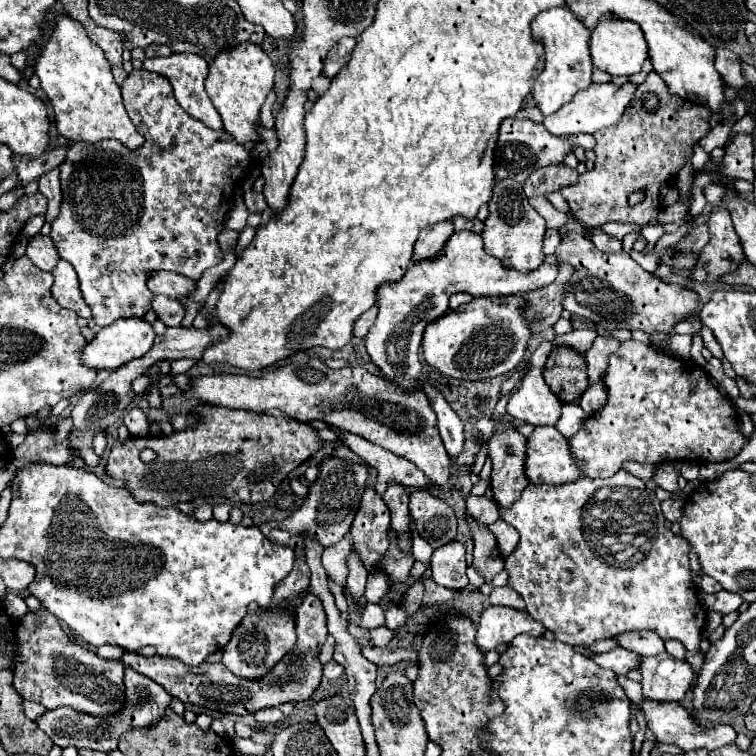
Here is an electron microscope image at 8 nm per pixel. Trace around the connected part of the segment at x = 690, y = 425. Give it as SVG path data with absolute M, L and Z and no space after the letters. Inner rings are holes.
M628 340L610 354L604 384L608 402L570 438L570 452L584 462L584 476L610 478L622 468L624 460L648 464L660 464L662 460L726 462L748 444L748 438L738 428L738 414L732 402L692 362Z

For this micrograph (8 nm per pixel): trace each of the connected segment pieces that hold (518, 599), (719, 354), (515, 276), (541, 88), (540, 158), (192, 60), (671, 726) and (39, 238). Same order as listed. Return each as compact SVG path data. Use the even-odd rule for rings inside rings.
M510 586L494 588L492 594L490 594L490 604L510 606L510 608L516 608L516 610L522 610L522 608L524 608L524 600L522 600L522 596L520 596L514 588L510 588Z
M702 326L702 340L704 340L704 346L716 356L716 358L724 358L724 352L722 352L722 348L718 346L718 342L716 342L716 338L710 334L710 330L706 328L706 326Z
M468 230L454 232L438 258L426 260L422 264L412 264L400 282L384 284L378 288L380 312L376 324L368 332L366 350L388 382L404 390L420 390L422 364L418 360L418 350L422 344L424 328L446 312L450 294L468 292L472 296L494 296L532 292L552 284L556 274L556 264L542 264L532 272L516 272L516 268L504 268L500 260L484 252L480 234Z
M552 8L540 12L536 20L532 20L532 34L540 38L546 50L546 66L544 72L536 78L532 88L532 98L538 104L544 116L550 116L558 108L562 108L572 96L592 84L592 60L590 60L590 34L588 28L580 24L580 18L572 16L568 8Z
M512 116L506 118L504 124L500 124L500 136L498 136L498 154L496 154L496 180L512 178L518 182L526 182L526 178L536 172L536 168L562 164L566 154L574 152L576 146L584 150L594 148L594 136L590 134L576 134L576 136L552 136L546 132L544 124L536 124L524 116Z
M172 54L168 58L146 58L144 60L144 68L150 72L158 72L162 76L166 76L174 88L174 96L178 100L178 104L196 120L208 124L208 128L216 128L216 130L224 130L222 128L222 120L220 114L216 112L214 104L210 102L206 90L204 90L204 80L208 76L208 62L202 56L196 54Z
M644 698L644 714L646 714L646 724L654 732L658 742L676 744L684 752L698 750L698 748L706 748L712 752L712 750L722 748L726 744L732 744L736 740L736 730L730 724L714 724L714 726L696 724L696 720L686 712L686 708L680 706L680 702L662 704L662 702L652 702L652 700Z
M36 234L32 238L28 238L28 248L26 248L26 256L40 268L40 270L52 270L60 256L52 244L52 238L50 236L44 236L44 234Z

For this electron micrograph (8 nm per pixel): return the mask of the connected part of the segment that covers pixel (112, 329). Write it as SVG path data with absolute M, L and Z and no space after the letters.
M130 316L130 318L124 318L124 320L116 320L108 328L100 328L98 334L94 336L94 340L86 344L86 348L82 352L82 362L90 368L96 368L96 370L118 368L118 366L122 366L122 364L126 364L134 358L144 356L152 348L154 338L156 338L156 332L154 332L152 324L146 322L144 318Z

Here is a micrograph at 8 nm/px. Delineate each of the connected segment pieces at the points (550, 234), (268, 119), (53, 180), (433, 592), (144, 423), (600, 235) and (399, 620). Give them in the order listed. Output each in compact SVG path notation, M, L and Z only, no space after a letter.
M548 228L546 238L544 238L544 254L554 254L554 250L560 246L560 232L556 229Z
M272 90L262 106L262 112L260 112L260 118L262 118L262 126L264 128L274 128L274 114L272 114L272 106L276 102L276 90Z
M55 168L52 172L40 176L38 180L38 188L44 188L44 196L48 198L48 210L46 210L46 220L54 220L60 212L60 204L62 204L62 190L60 183L60 170Z
M432 578L426 580L424 584L426 584L426 592L424 592L422 606L446 606L456 598L456 590L448 590L444 586L438 586Z
M134 408L134 410L130 410L126 416L124 416L124 424L126 424L126 428L130 430L130 434L134 434L134 436L144 436L144 432L148 432L148 420L146 420L146 416L144 416L144 412L142 410L138 410L138 408Z
M594 230L592 234L592 242L600 252L620 252L622 250L622 242L604 234L602 230Z
M394 606L394 608L390 608L390 610L386 612L386 626L388 626L388 628L398 630L404 622L406 622L406 616L404 616L404 612L402 612L398 606Z

